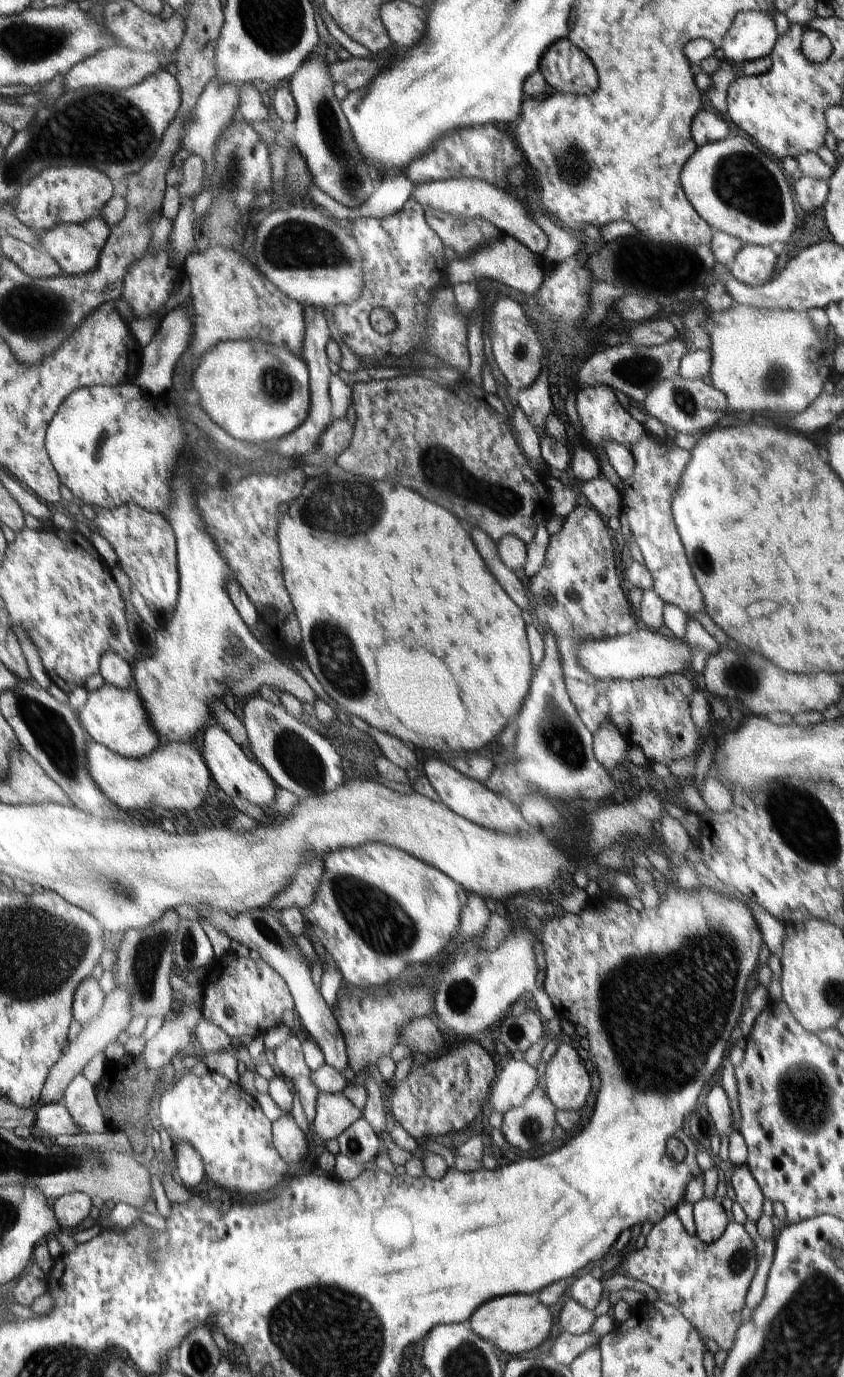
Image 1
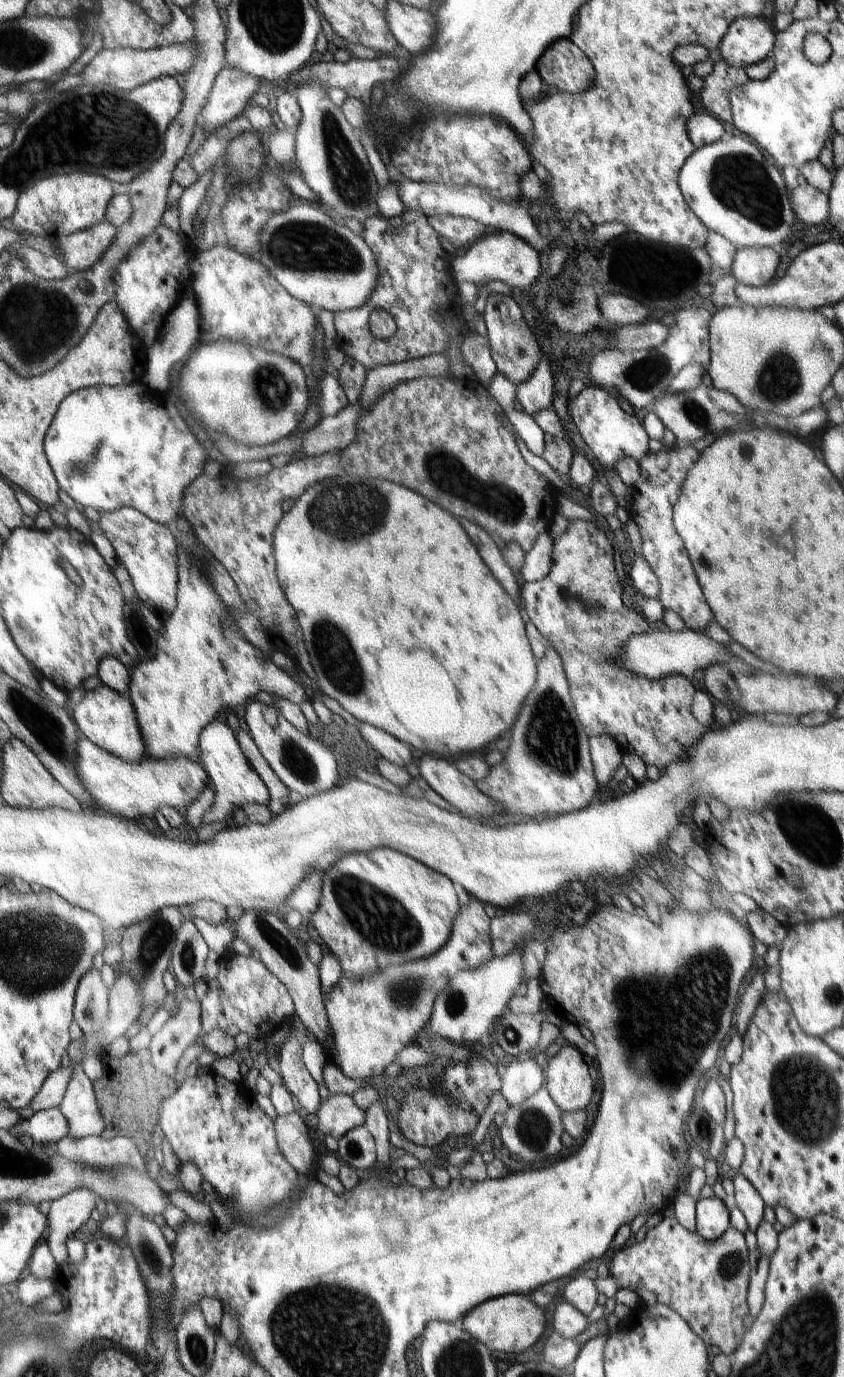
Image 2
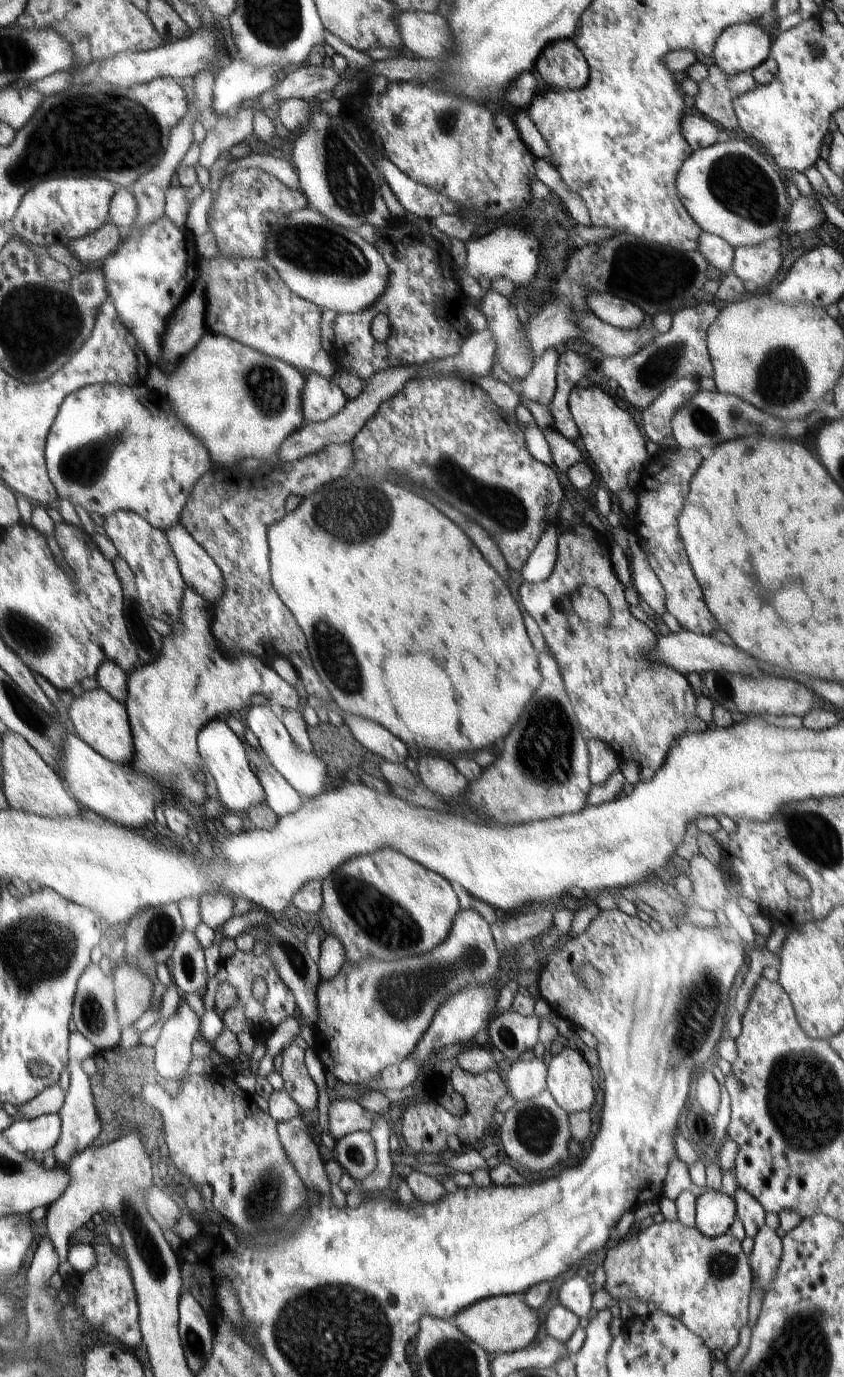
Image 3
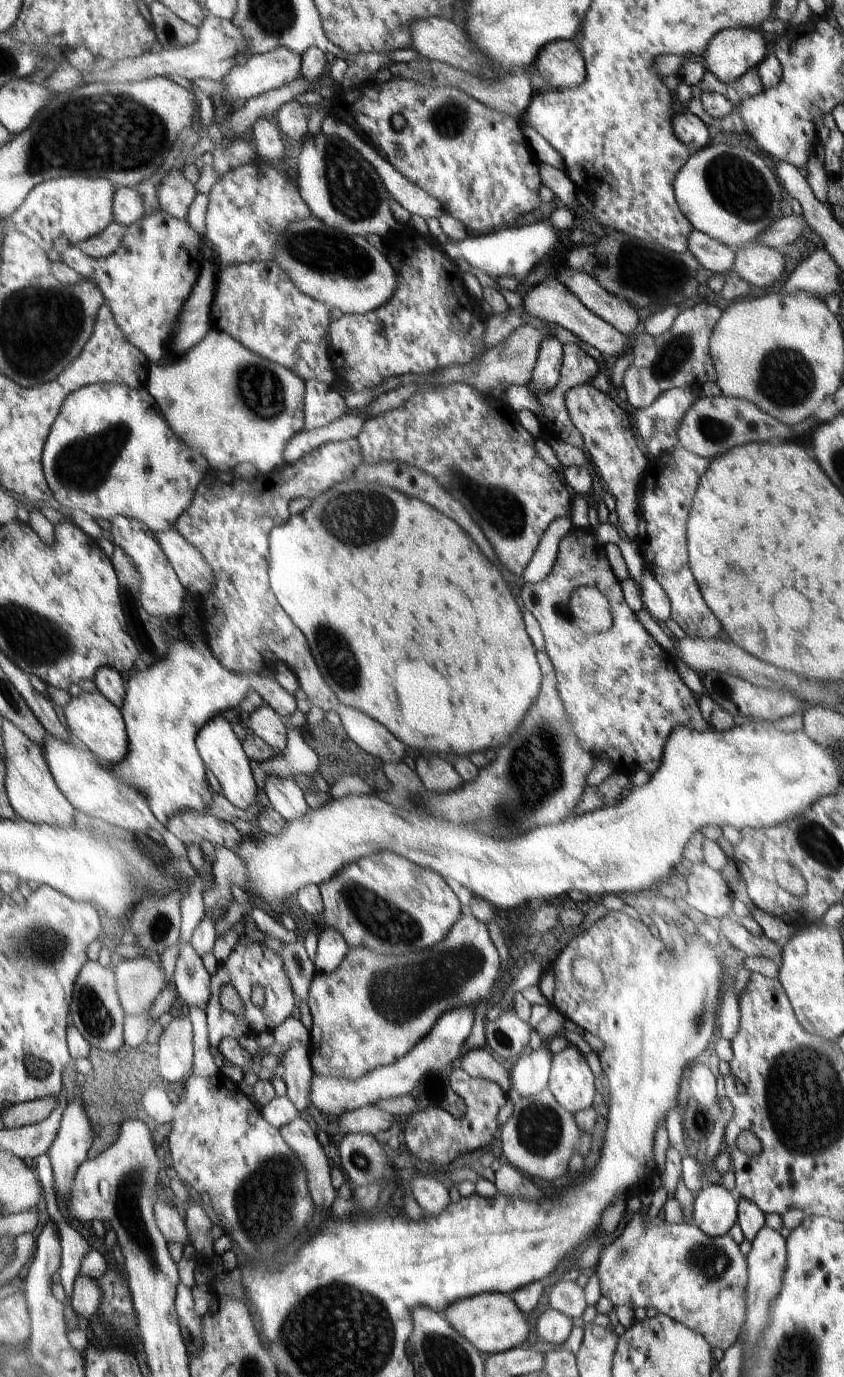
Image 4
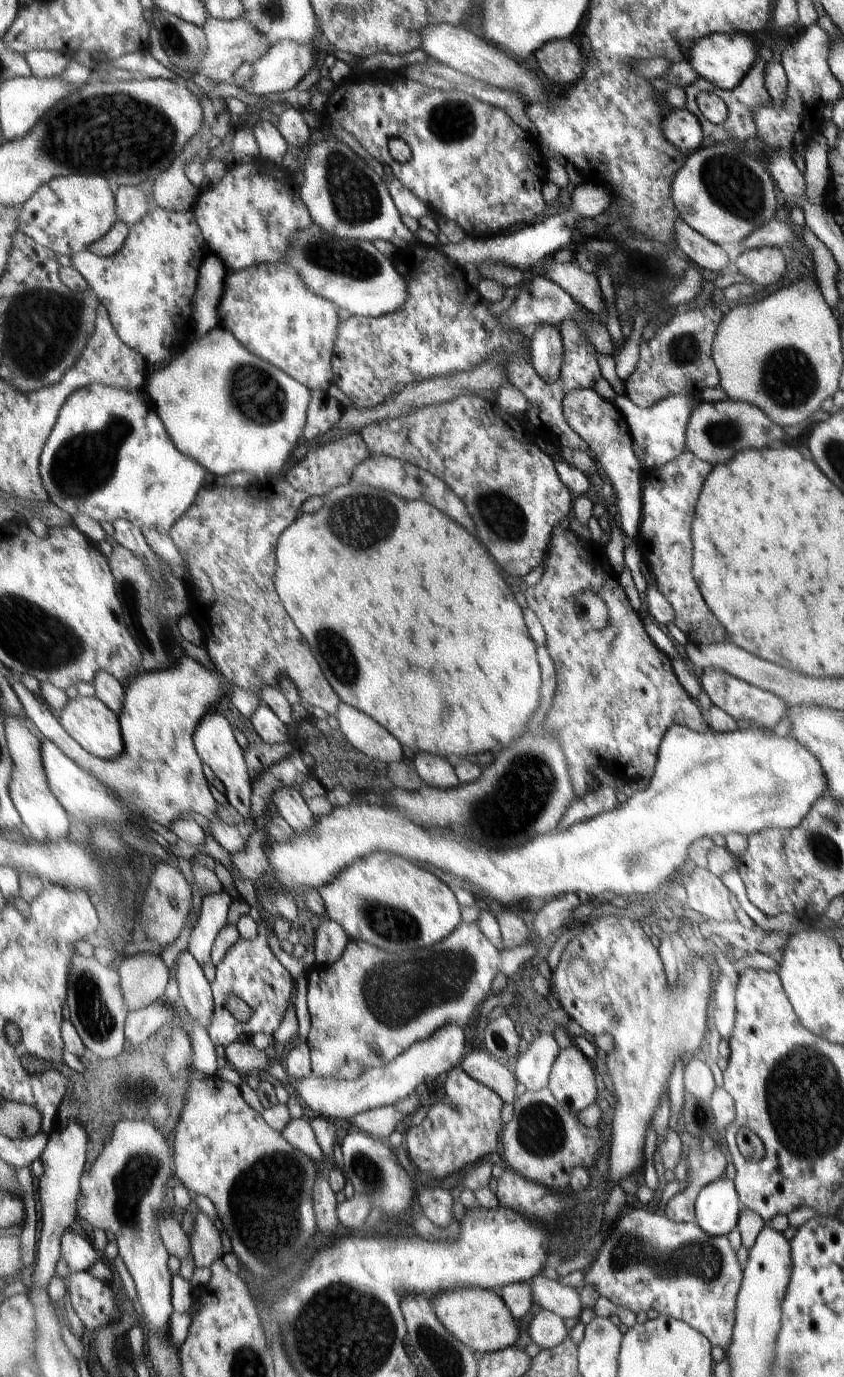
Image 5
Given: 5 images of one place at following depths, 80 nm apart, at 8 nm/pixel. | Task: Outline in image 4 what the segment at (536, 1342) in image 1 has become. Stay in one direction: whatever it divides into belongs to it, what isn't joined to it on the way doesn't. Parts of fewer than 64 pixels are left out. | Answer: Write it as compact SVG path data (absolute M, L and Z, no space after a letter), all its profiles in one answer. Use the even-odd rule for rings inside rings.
M486 1293L468 1297L450 1303L441 1315L477 1351L488 1352L490 1355L521 1346L529 1333L527 1316L521 1313L508 1294Z

